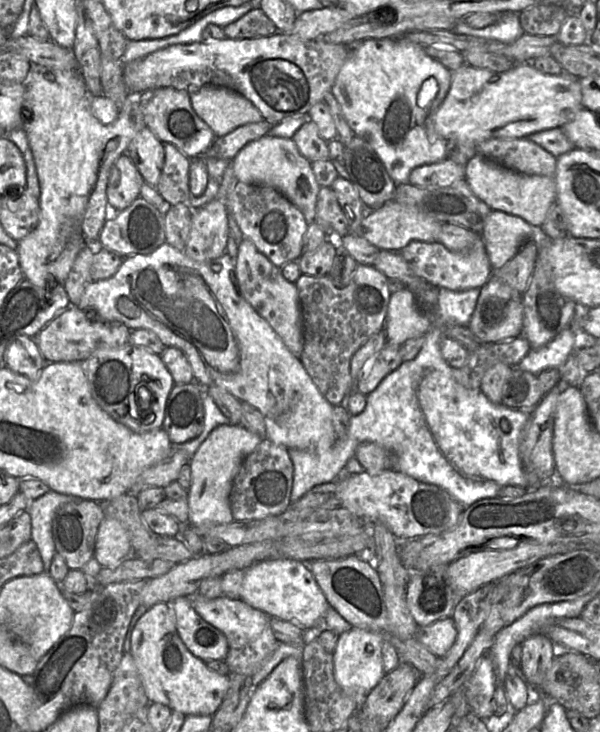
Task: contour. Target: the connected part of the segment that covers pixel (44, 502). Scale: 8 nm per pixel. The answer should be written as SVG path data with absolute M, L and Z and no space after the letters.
M49 490L43 496L32 500L27 508L31 517L31 539L40 552L44 572L48 573L54 554L55 544L52 536L52 522L57 510L71 500L80 500L72 496Z

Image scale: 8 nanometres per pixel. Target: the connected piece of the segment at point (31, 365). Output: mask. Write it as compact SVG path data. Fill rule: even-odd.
M22 335L8 345L2 364L15 373L35 378L46 363L35 339Z

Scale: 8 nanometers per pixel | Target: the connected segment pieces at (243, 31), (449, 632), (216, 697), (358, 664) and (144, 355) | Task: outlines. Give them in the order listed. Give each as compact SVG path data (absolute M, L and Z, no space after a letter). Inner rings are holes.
M260 8L249 11L222 28L226 38L230 39L259 38L273 35L278 31L275 24Z
M452 617L418 627L416 639L437 657L444 657L455 642L457 629Z
M172 602L157 603L137 621L132 632L131 654L150 703L160 703L186 716L213 716L229 690L229 677L210 670L181 640Z
M352 627L339 635L333 653L334 678L337 684L348 693L367 695L384 676L381 647L385 635L380 632Z
M134 345L97 349L85 362L87 380L95 402L116 422L135 433L148 433L162 428L166 401L174 380L156 353ZM137 387L145 387L152 396L148 410L137 407Z

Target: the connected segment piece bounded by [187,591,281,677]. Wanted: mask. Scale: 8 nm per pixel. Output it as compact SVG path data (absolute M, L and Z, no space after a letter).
M198 591L187 596L190 604L207 623L220 630L228 642L228 654L224 662L230 673L252 677L263 661L278 647L279 642L271 628L272 617L253 608L241 599L231 599L221 595L207 599Z

